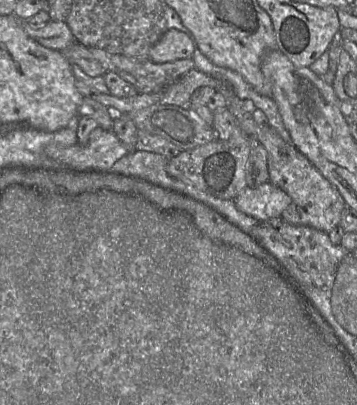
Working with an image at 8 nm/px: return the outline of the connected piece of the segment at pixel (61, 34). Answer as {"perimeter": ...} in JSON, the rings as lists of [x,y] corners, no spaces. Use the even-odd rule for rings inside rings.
{"perimeter":[[[27,20],[18,21],[30,38],[46,48],[62,51],[76,42],[66,22],[50,20],[45,26],[36,29]]]}

